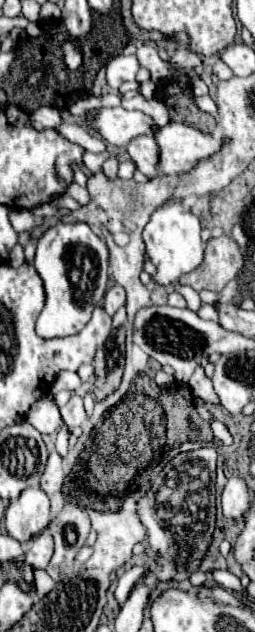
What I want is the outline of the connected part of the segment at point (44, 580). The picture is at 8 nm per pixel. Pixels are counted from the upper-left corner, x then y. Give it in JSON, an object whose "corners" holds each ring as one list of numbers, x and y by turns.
{"corners":[[35,568,33,574,35,574,35,578,37,578,37,598,43,598,45,594,49,594,49,592,53,590,55,582,53,582,53,578,51,578,45,570,41,570,41,568]]}

